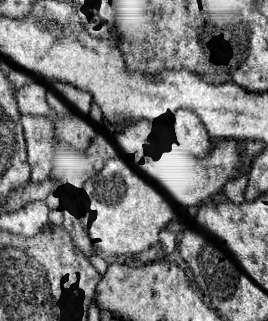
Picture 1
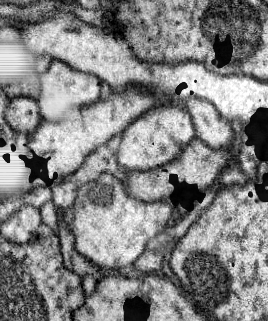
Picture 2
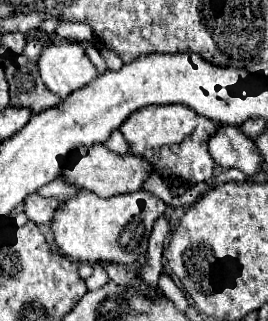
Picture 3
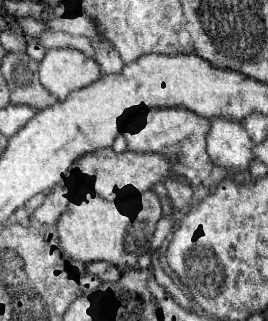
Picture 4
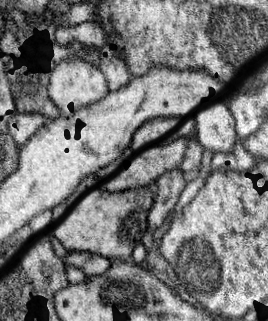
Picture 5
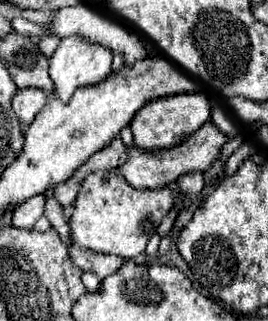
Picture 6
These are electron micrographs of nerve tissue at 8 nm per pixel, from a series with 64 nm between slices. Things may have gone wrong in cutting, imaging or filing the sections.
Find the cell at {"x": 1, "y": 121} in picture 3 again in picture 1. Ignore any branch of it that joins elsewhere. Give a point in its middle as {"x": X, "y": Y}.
{"x": 31, "y": 99}

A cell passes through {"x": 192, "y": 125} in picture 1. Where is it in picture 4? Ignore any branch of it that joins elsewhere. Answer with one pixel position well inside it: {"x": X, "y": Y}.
{"x": 229, "y": 146}

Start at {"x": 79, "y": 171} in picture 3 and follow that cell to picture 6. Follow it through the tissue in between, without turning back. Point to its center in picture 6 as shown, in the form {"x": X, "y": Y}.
{"x": 146, "y": 170}

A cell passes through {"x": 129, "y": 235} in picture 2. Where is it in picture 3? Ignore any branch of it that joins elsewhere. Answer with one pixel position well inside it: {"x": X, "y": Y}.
{"x": 93, "y": 230}

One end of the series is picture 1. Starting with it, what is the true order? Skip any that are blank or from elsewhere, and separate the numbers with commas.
1, 2, 6, 5, 4, 3

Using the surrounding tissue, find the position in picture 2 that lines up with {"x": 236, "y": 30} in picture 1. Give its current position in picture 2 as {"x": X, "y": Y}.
{"x": 243, "y": 21}

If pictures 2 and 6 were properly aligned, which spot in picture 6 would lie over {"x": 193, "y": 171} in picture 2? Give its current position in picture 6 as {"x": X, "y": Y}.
{"x": 204, "y": 154}

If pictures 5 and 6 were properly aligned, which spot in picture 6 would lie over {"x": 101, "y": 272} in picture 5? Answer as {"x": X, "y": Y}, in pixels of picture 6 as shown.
{"x": 115, "y": 273}

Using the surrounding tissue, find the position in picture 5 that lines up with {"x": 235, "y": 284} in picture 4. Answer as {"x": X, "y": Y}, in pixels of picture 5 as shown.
{"x": 230, "y": 277}

